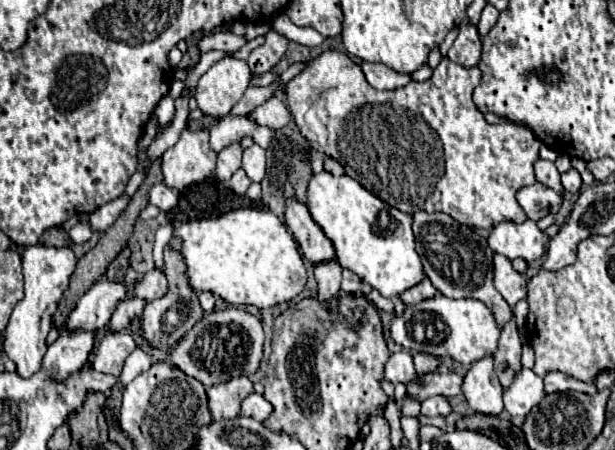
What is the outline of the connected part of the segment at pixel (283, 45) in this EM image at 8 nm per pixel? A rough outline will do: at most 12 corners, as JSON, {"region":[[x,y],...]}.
{"region":[[275,30],[255,48],[247,64],[253,74],[265,74],[287,50],[289,40]]}

